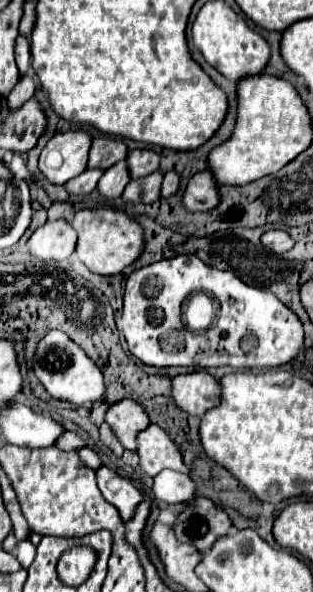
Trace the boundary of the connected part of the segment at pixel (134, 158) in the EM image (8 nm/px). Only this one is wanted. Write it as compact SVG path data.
M135 149L127 155L127 159L129 159L131 179L145 177L145 175L159 169L159 155L151 149Z

